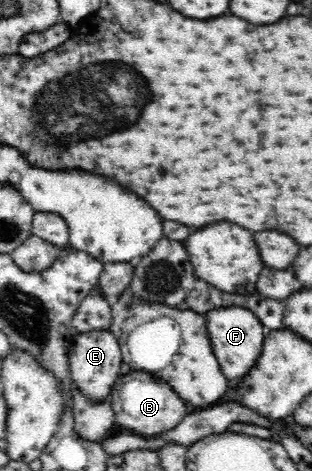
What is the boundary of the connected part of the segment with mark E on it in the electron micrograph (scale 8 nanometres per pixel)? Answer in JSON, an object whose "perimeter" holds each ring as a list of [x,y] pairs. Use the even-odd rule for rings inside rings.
{"perimeter":[[[89,331],[70,338],[70,376],[77,389],[91,403],[101,403],[110,397],[111,390],[121,376],[120,367],[124,363],[116,337],[107,331]]]}

